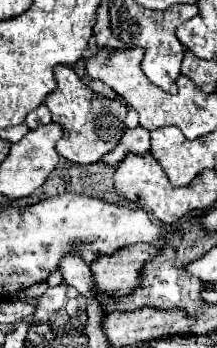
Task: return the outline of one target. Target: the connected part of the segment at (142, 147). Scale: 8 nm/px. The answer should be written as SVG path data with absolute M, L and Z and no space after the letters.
M143 127L125 129L117 147L109 155L105 155L101 161L115 167L129 151L133 151L133 153L147 153L149 151L149 131L147 129L143 129Z

